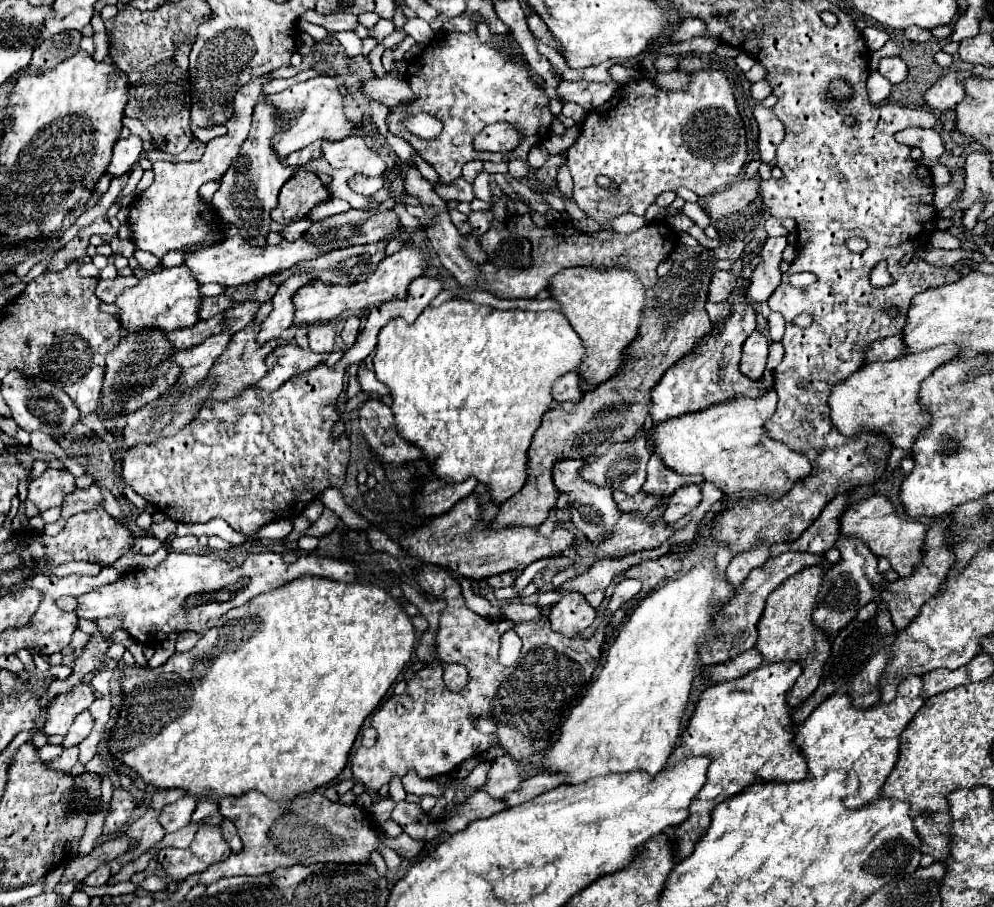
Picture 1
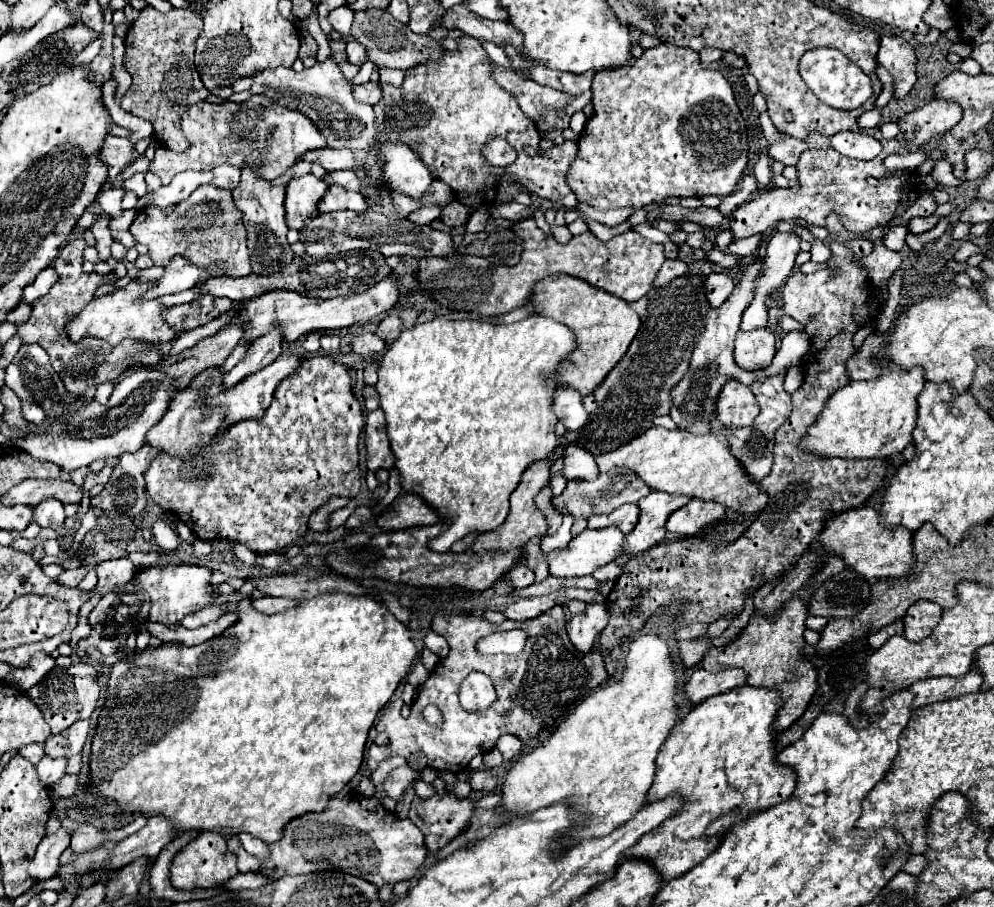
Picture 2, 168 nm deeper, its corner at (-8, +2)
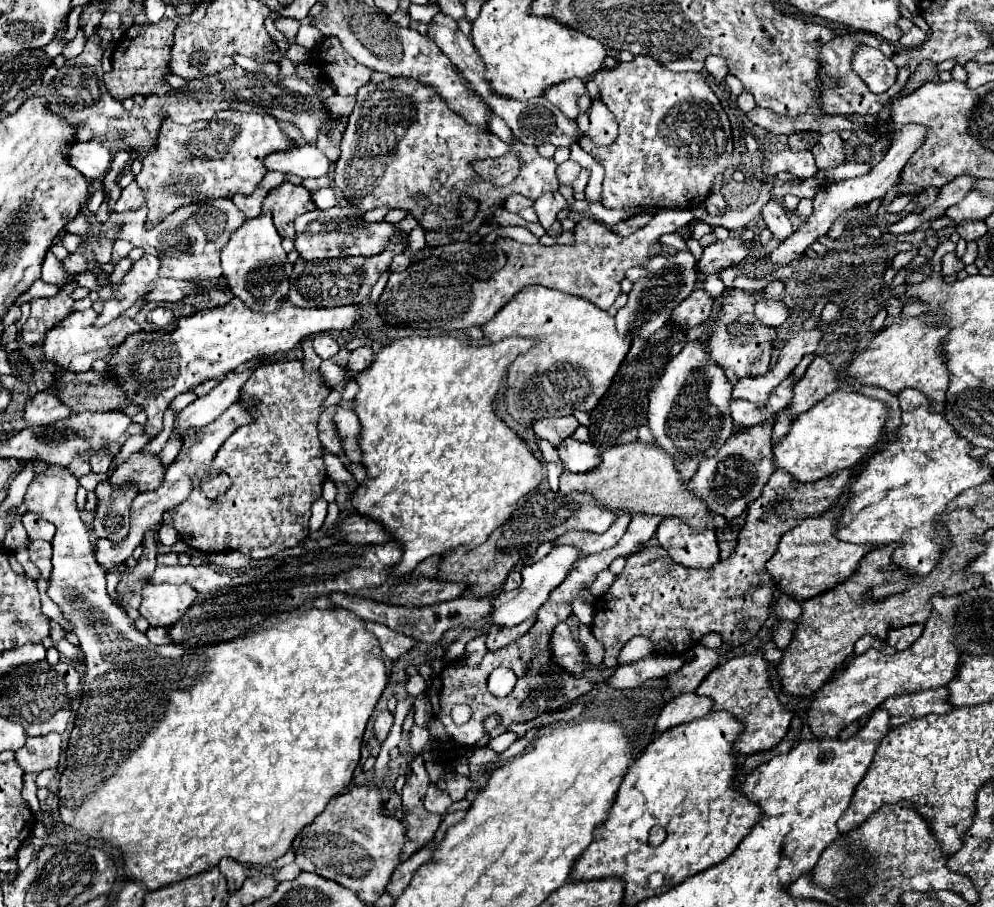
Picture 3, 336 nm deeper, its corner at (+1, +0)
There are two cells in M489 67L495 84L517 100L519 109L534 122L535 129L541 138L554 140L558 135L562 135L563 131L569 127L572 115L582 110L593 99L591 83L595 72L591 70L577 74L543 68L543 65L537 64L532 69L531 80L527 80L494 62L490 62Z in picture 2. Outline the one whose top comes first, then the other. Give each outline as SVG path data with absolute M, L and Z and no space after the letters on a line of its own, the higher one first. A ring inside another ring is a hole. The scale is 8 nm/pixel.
M490 62L489 67L495 84L498 84L499 88L505 89L511 97L517 100L519 109L530 121L534 122L535 129L541 135L541 138L554 140L558 135L562 135L563 131L569 127L572 115L575 115L576 111L582 110L593 99L591 89L579 94L578 97L567 96L567 93L547 88L534 80L527 80L506 67L496 65L494 62Z
M537 64L531 72L531 80L547 88L556 89L556 91L567 93L567 96L578 97L591 89L592 78L595 72L588 70L582 74L556 71L543 68L543 65Z

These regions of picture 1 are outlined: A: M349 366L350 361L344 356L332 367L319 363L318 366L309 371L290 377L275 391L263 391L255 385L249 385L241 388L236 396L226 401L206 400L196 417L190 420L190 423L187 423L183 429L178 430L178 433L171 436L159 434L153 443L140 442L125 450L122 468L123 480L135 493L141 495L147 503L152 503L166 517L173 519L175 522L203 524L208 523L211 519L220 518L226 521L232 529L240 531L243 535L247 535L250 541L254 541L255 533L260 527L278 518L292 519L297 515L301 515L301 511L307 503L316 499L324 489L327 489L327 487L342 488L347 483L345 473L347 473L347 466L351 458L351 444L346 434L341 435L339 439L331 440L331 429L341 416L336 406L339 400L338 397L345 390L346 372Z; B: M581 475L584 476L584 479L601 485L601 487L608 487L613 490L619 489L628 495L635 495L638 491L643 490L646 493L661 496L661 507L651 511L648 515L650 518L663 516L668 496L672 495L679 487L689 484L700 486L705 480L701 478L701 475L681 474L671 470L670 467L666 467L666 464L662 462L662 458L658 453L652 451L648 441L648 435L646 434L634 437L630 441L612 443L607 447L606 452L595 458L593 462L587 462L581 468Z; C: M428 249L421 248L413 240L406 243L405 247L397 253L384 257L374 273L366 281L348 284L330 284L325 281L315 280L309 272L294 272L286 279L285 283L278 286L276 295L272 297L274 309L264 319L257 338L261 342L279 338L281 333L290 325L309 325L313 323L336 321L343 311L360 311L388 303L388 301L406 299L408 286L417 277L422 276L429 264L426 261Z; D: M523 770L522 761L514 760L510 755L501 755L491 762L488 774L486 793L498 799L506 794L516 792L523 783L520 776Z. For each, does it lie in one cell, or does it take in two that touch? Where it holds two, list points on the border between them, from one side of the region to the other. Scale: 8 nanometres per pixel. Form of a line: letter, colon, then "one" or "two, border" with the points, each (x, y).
A: one
B: two, border (652, 451), (647, 460), (645, 468), (646, 478), (641, 486), (642, 489)
C: two, border (315, 280), (306, 283), (293, 296), (293, 323)
D: one

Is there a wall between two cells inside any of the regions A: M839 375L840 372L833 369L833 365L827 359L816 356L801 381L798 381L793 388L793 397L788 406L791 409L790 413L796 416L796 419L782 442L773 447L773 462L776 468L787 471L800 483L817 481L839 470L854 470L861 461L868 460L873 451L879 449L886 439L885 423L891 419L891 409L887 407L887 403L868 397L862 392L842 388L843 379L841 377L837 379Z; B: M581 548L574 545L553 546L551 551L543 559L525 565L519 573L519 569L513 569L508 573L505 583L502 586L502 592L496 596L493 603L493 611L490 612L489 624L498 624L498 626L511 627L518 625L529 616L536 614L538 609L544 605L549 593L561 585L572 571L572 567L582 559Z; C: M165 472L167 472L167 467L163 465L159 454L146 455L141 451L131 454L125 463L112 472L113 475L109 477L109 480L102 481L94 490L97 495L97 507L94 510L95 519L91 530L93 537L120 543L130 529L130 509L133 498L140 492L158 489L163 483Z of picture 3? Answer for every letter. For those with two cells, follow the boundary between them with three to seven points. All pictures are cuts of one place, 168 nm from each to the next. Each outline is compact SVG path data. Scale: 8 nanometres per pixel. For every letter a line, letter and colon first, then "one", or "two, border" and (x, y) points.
A: two, border (842, 388), (830, 392), (796, 416)
B: two, border (520, 571), (520, 584), (513, 590), (502, 591)
C: two, border (107, 480), (115, 485), (131, 479), (136, 484), (139, 492)

